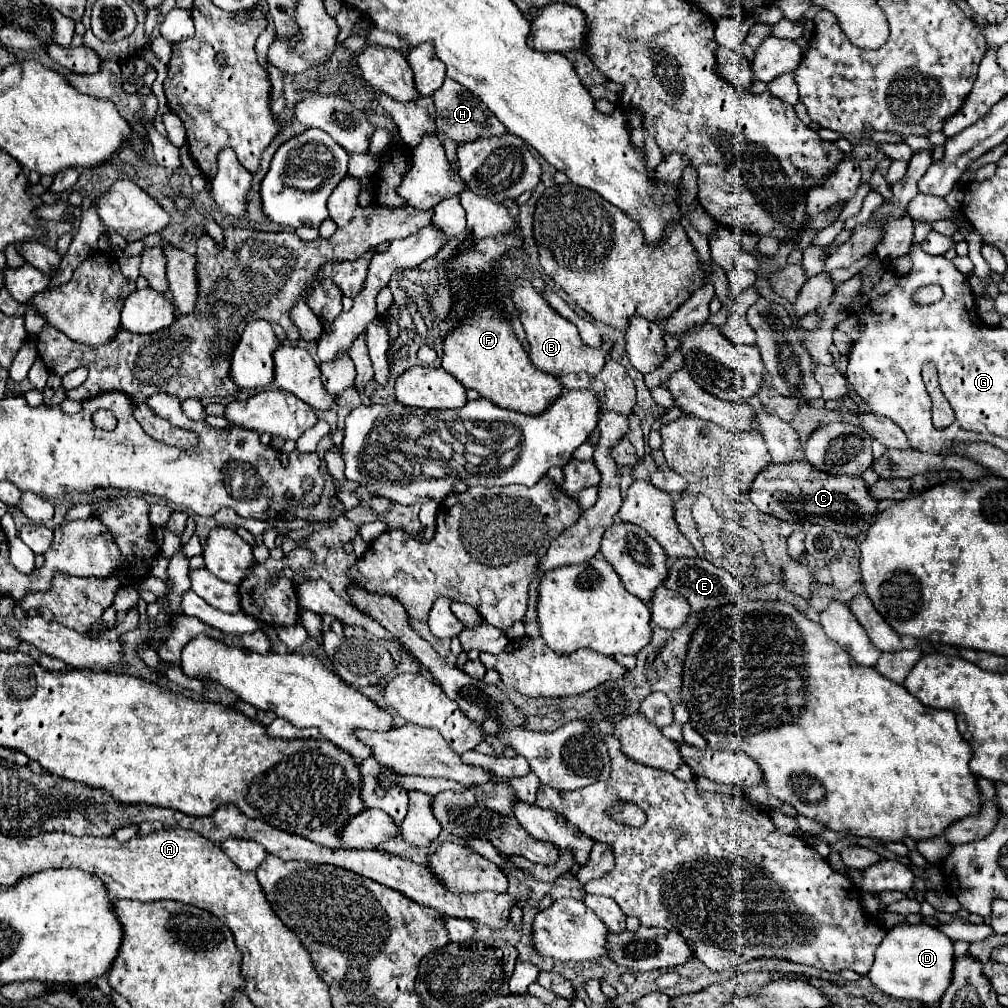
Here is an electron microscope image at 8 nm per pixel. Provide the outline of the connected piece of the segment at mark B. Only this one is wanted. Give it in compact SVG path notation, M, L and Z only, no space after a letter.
M515 281L513 285L513 301L521 309L521 323L525 327L527 339L529 339L529 359L531 363L545 373L551 373L555 377L561 377L565 373L589 373L597 375L601 367L607 361L607 353L611 349L611 343L603 343L601 349L587 347L579 331L573 323L569 323L565 317L561 317L535 289L529 285L529 281Z

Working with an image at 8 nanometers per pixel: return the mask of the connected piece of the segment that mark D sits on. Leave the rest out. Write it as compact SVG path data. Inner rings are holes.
M919 923L891 927L875 951L875 963L867 973L869 981L889 997L921 1003L937 1003L953 977L953 943L939 929Z

